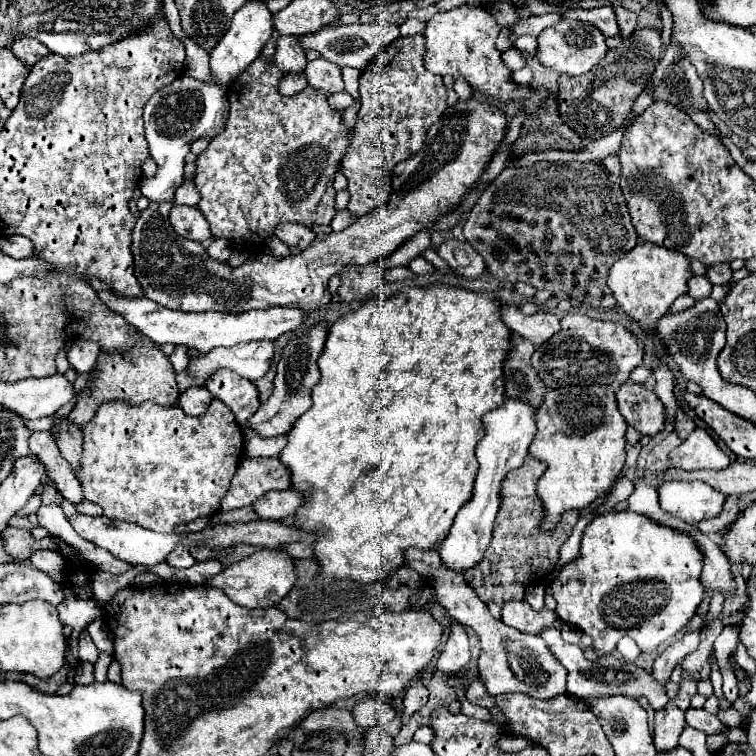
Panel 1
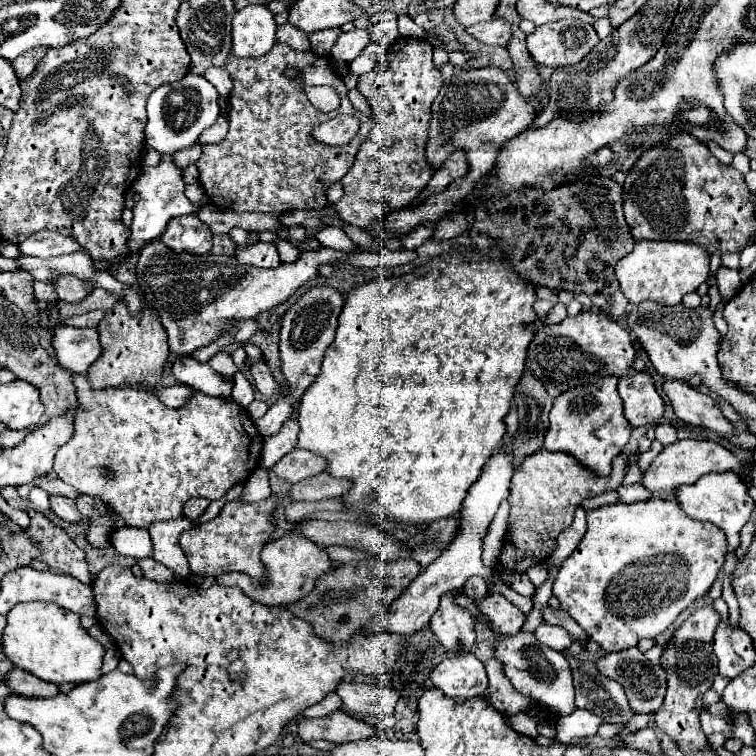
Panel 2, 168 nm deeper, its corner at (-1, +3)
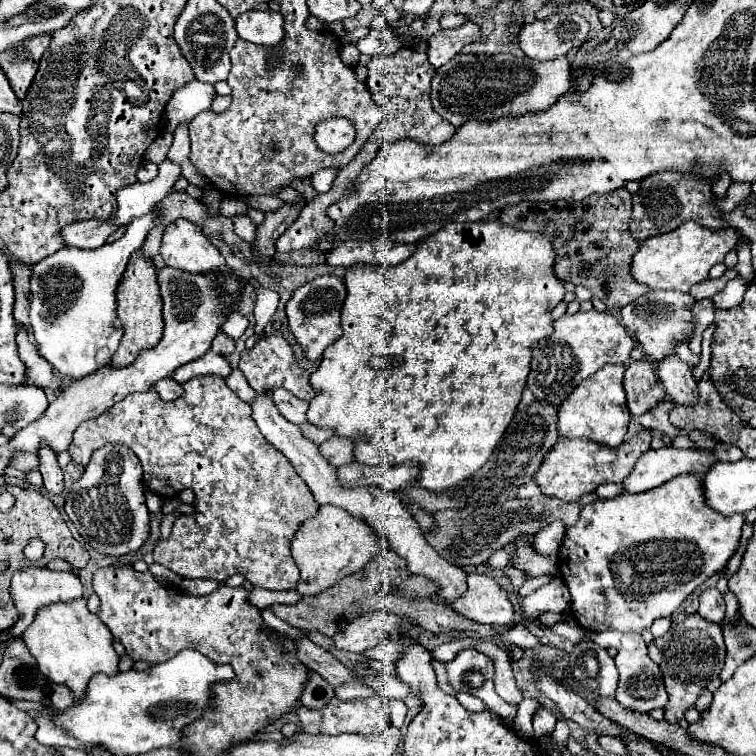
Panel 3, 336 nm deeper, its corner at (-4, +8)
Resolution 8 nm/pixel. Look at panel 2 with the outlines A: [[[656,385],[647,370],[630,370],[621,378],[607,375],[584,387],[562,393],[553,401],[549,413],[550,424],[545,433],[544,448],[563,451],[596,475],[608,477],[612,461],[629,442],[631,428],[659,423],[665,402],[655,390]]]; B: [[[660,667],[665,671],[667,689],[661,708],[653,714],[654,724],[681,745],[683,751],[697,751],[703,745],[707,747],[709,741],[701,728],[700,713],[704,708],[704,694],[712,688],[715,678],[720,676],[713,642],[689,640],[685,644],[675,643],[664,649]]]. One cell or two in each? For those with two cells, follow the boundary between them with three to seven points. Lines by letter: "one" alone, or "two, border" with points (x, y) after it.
A: two, border (619, 378), (617, 381), (617, 392), (622, 401), (623, 414), (632, 425)
B: one

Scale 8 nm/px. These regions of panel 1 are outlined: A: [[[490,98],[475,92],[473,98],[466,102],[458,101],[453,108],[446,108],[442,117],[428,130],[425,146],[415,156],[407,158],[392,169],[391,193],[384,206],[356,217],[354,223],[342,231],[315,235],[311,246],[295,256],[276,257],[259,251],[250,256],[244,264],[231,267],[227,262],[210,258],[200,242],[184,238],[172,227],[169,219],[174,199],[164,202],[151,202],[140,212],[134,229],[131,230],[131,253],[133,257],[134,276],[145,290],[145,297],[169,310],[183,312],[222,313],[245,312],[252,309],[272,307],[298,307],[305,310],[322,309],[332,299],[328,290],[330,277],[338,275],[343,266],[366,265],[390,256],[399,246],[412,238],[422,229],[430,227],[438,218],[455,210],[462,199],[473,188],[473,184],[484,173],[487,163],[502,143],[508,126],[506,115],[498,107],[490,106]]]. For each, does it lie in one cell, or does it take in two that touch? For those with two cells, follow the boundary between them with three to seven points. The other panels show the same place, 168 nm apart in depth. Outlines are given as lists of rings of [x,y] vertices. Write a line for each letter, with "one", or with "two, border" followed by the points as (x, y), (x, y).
A: one

